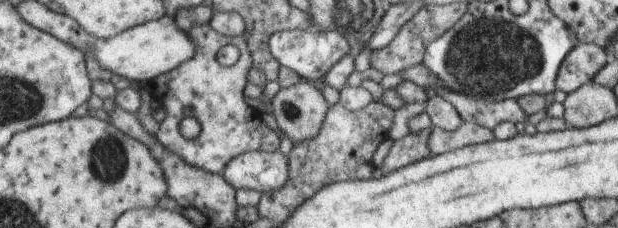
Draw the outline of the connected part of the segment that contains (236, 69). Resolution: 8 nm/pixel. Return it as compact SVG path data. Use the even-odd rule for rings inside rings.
M211 24L195 25L187 34L196 44L196 56L181 63L179 68L149 81L153 89L154 109L164 106L168 109L167 118L161 123L161 129L157 133L158 140L174 153L180 154L187 164L219 174L224 171L231 160L247 150L249 152L251 150L269 150L269 153L277 150L279 136L275 134L277 140L271 138L271 142L269 142L269 132L273 132L273 130L263 124L262 114L259 114L259 110L249 112L251 106L245 102L245 96L243 96L243 88L247 84L247 74L251 70L251 54L247 50L245 34L225 36L214 29ZM227 44L237 46L240 52L239 59L231 66L223 66L216 59L217 52ZM255 112L259 114L259 120L255 120L255 116L253 116ZM183 115L193 115L201 124L201 134L197 138L188 139L181 134Z

